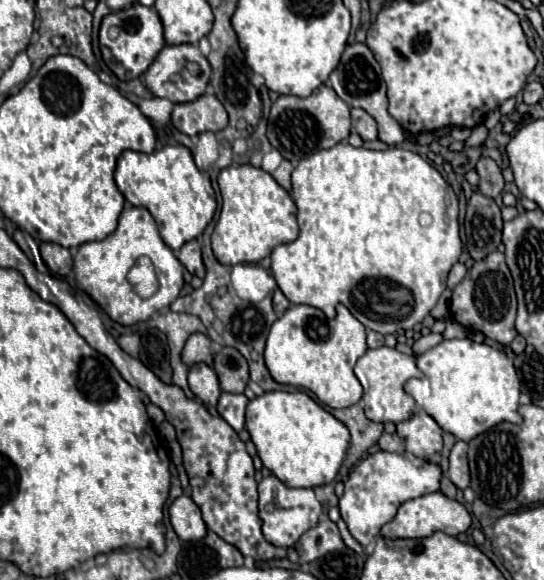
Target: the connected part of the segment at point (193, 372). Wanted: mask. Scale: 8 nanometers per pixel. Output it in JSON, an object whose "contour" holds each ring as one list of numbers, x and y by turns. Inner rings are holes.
{"contour":[[204,362,192,364,190,372,188,372,188,384,190,384,190,390,196,394,196,398,200,398,206,406,218,404,222,390,218,386,216,372,208,364,204,364]]}

